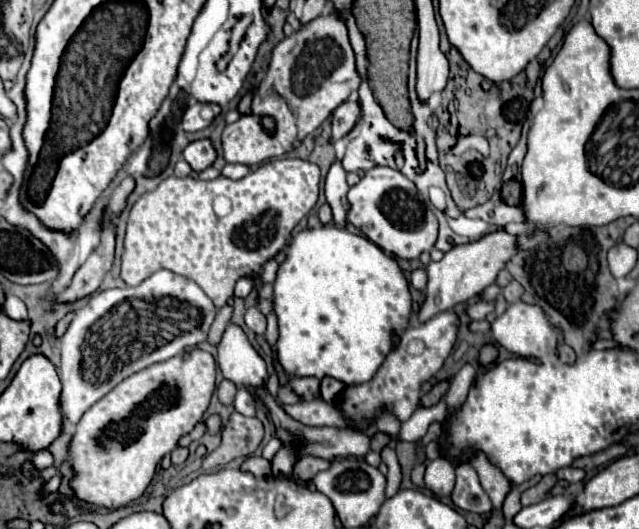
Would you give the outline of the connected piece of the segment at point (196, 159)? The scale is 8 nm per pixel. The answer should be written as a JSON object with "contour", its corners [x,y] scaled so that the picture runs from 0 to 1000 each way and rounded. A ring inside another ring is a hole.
{"contour":[[[308,265],[299,268],[290,284],[286,284],[286,299],[296,306],[296,314],[305,325],[315,325],[321,318],[327,318],[336,306],[336,280],[327,265]]]}

